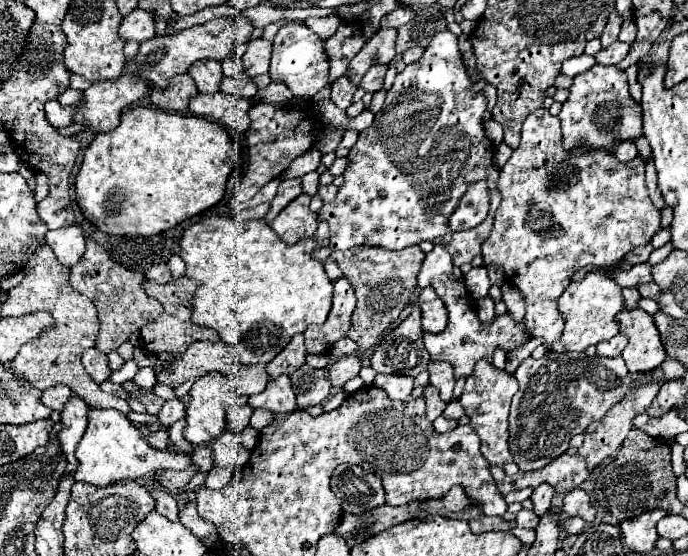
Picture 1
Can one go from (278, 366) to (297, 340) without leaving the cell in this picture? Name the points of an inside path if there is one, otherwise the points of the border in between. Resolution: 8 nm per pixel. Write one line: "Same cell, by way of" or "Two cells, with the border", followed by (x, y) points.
Same cell, by way of (286, 352)

